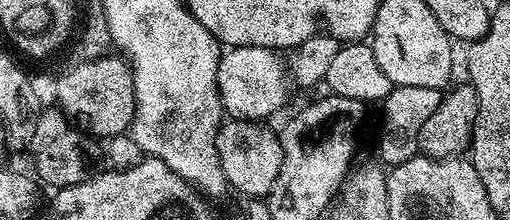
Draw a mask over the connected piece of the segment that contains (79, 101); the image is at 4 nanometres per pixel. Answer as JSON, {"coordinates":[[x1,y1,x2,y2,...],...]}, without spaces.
{"coordinates":[[112,54,71,68,57,83,56,106,90,136,124,136,133,121,133,109,137,106,133,96,133,69,120,54]]}

